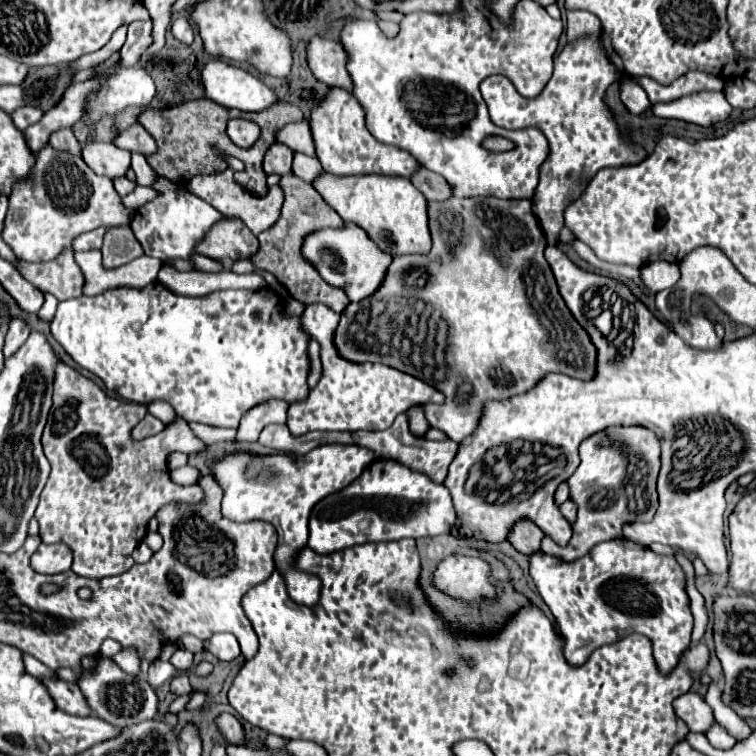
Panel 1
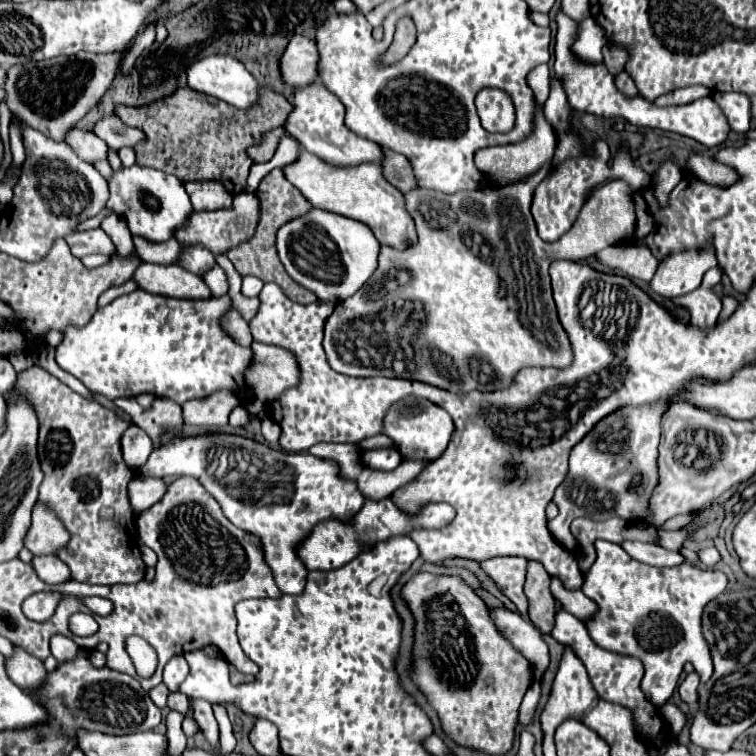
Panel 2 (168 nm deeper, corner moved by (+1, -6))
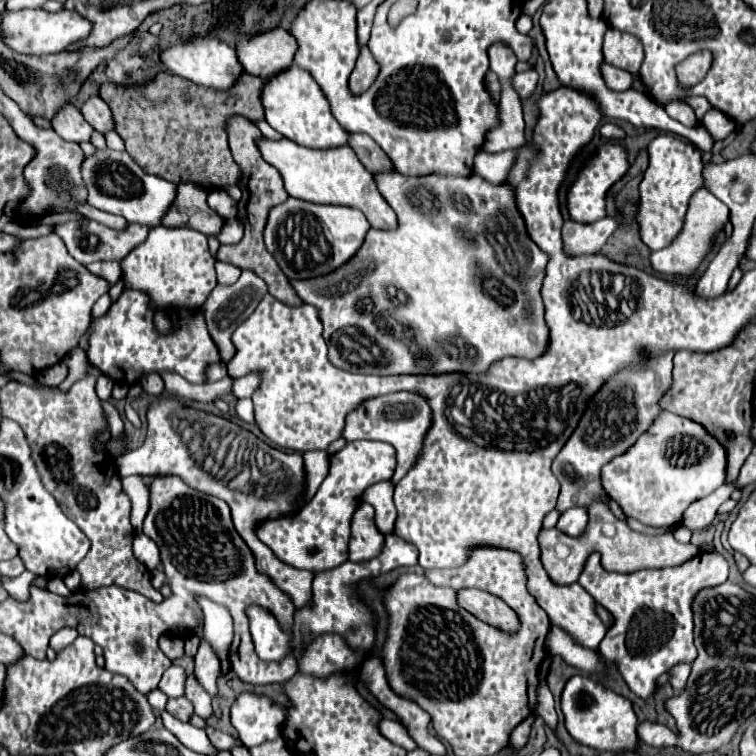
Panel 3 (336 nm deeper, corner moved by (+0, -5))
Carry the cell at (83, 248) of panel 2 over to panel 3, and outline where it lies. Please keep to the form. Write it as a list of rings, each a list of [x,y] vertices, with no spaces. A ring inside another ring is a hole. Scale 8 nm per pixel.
[[[68,220],[68,222],[62,222],[62,224],[54,224],[52,232],[62,238],[70,256],[86,266],[86,264],[98,262],[98,260],[120,262],[122,258],[126,258],[126,254],[130,250],[134,250],[138,244],[142,244],[146,240],[150,228],[142,226],[142,224],[128,224],[124,230],[114,230],[114,228],[108,228],[108,226],[104,226],[96,220]]]

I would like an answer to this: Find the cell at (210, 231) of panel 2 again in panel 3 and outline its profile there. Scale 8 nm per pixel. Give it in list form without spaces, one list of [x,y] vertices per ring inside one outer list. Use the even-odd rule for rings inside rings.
[[[180,182],[176,184],[176,198],[168,212],[162,218],[162,226],[178,228],[188,226],[206,236],[216,236],[222,228],[224,220],[210,210],[206,204],[206,188],[196,182]]]

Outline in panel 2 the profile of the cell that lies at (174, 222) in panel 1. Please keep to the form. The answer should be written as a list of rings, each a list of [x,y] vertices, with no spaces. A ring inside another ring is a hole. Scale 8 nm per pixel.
[[[135,165],[115,171],[113,179],[109,179],[109,191],[111,197],[107,207],[115,209],[115,213],[127,221],[133,235],[139,235],[153,243],[169,241],[175,231],[181,229],[193,215],[193,205],[183,187],[183,181],[179,181],[175,175],[167,175],[157,169],[145,169]]]

